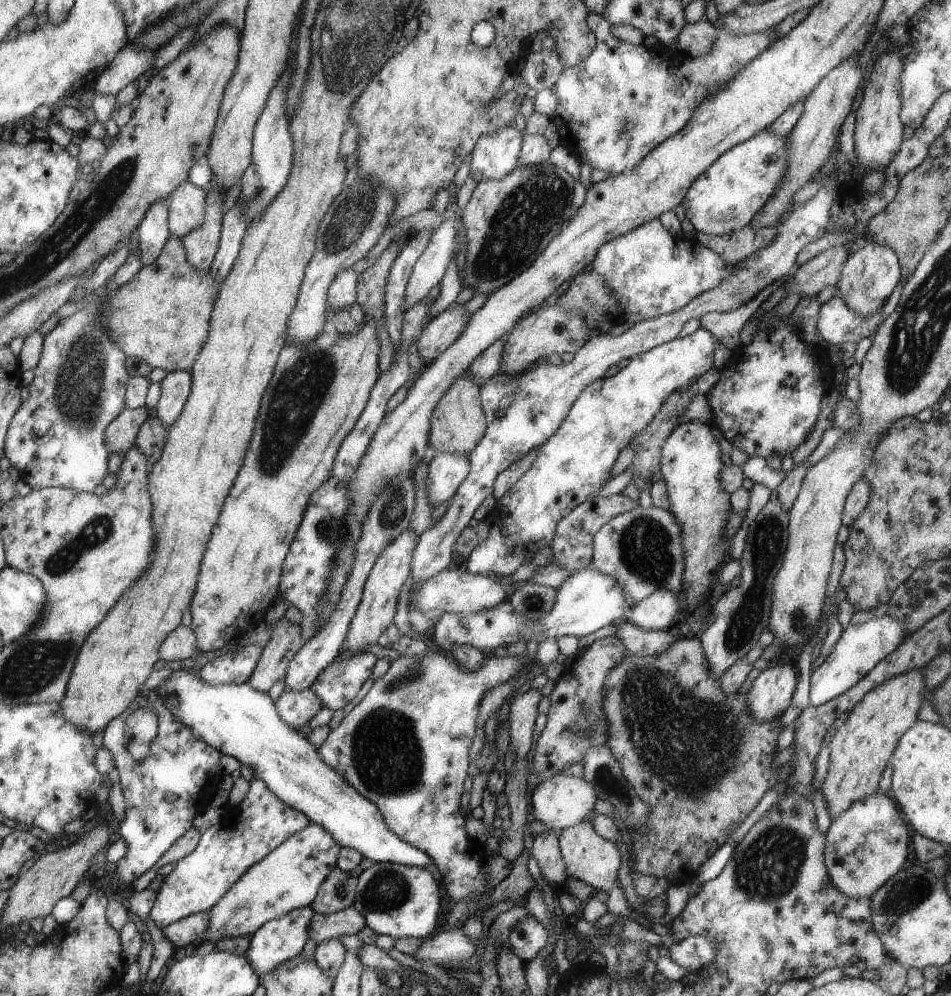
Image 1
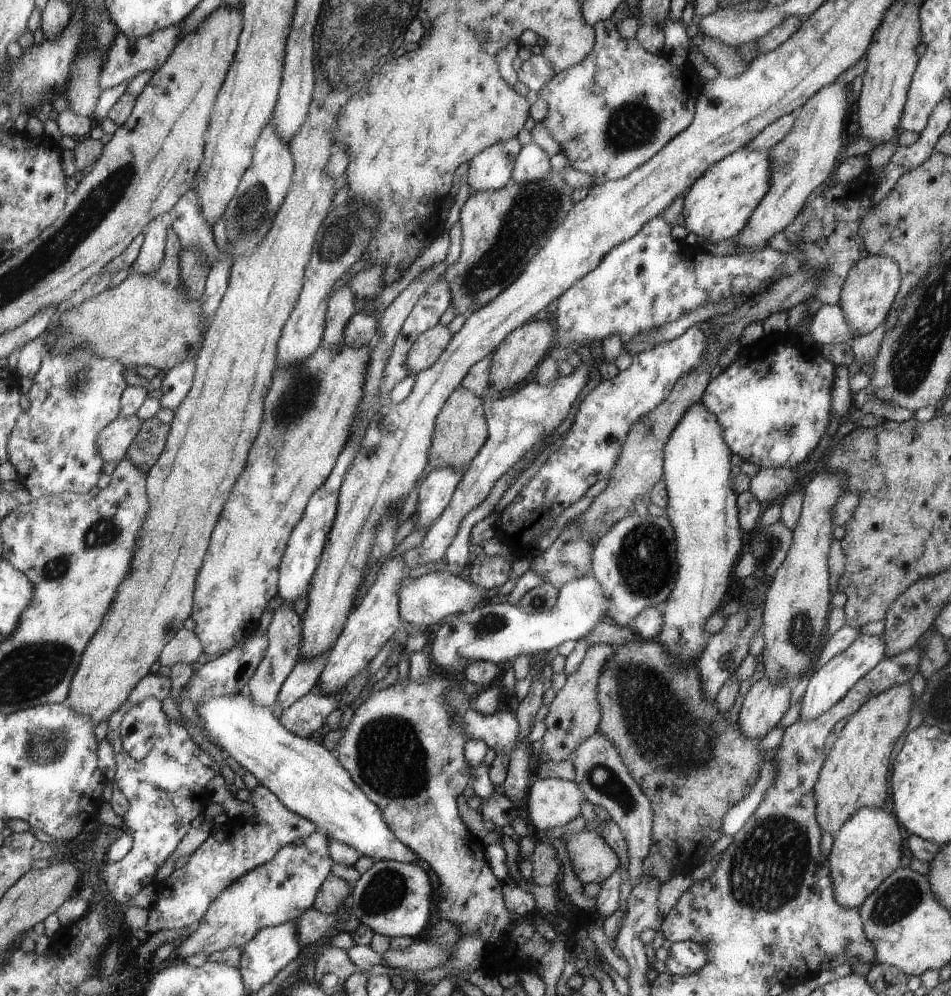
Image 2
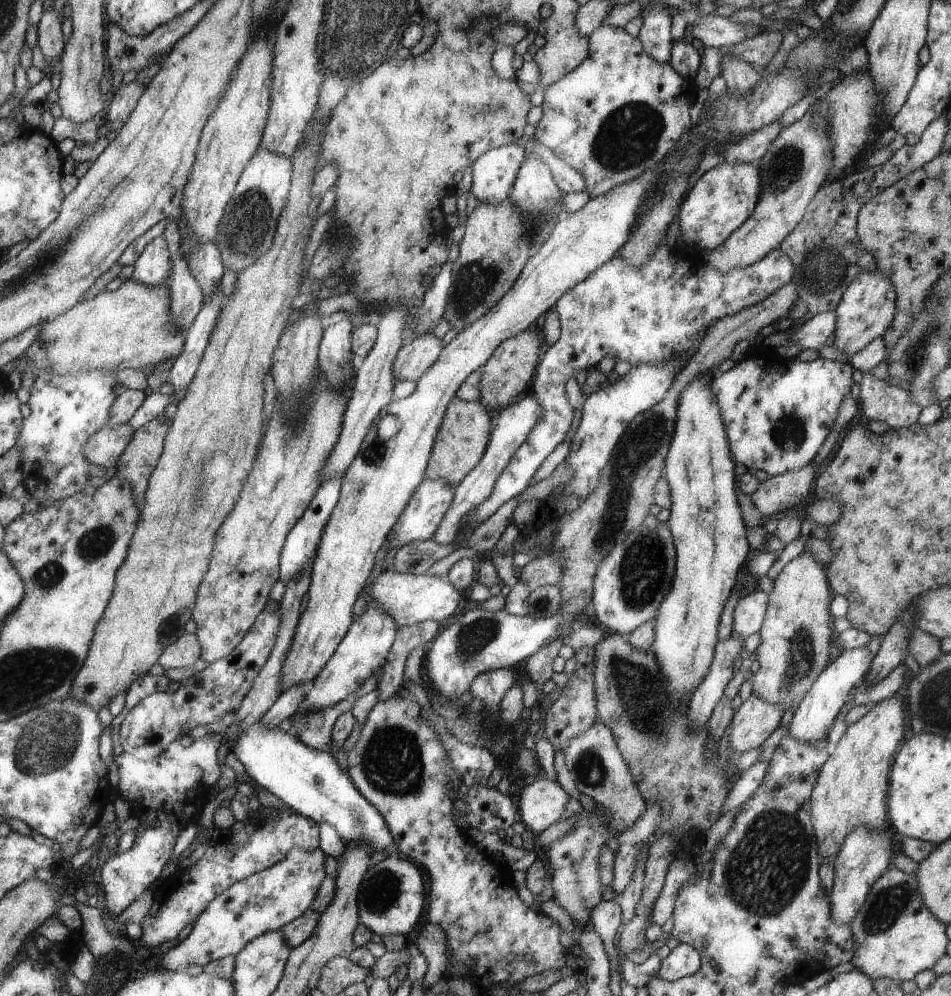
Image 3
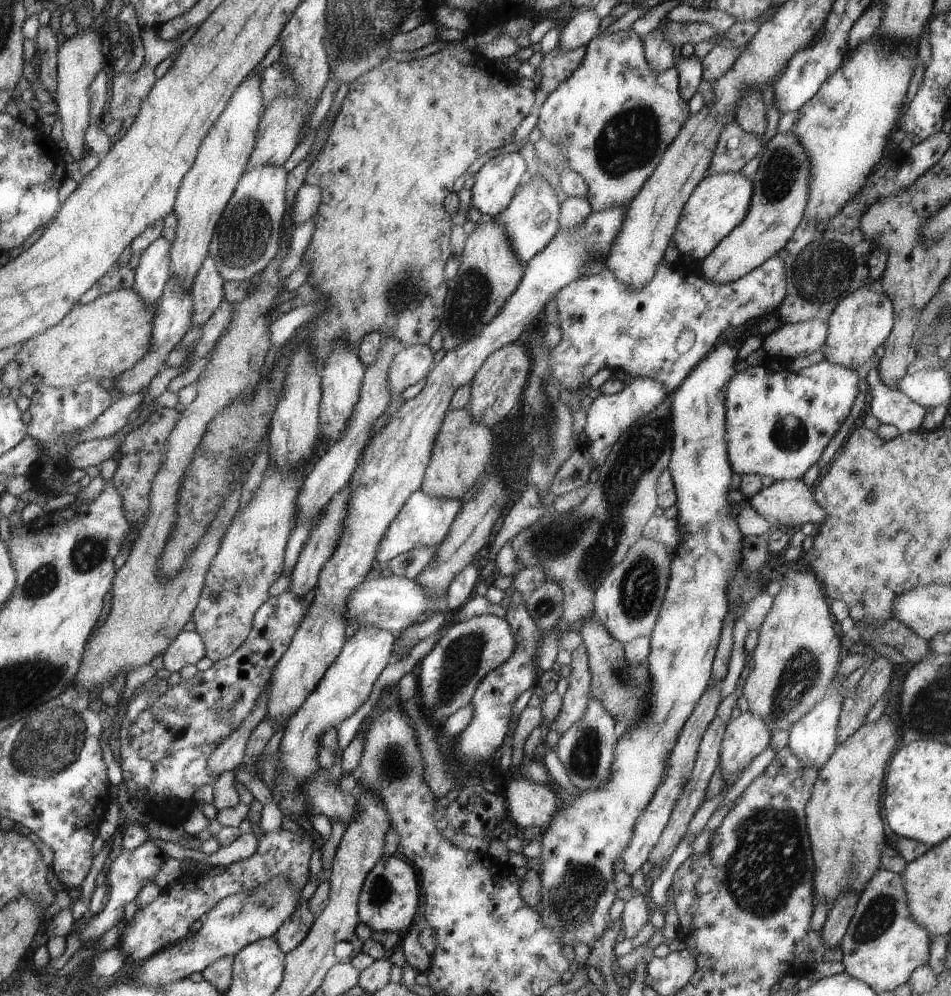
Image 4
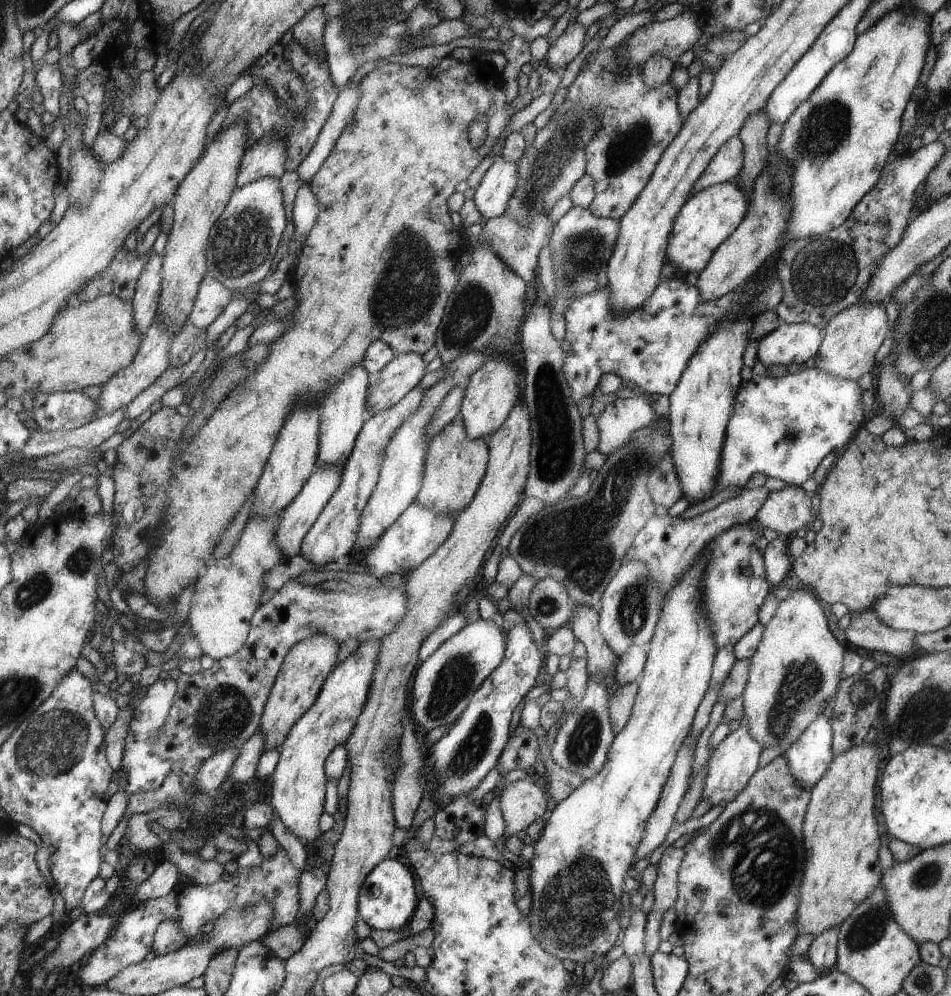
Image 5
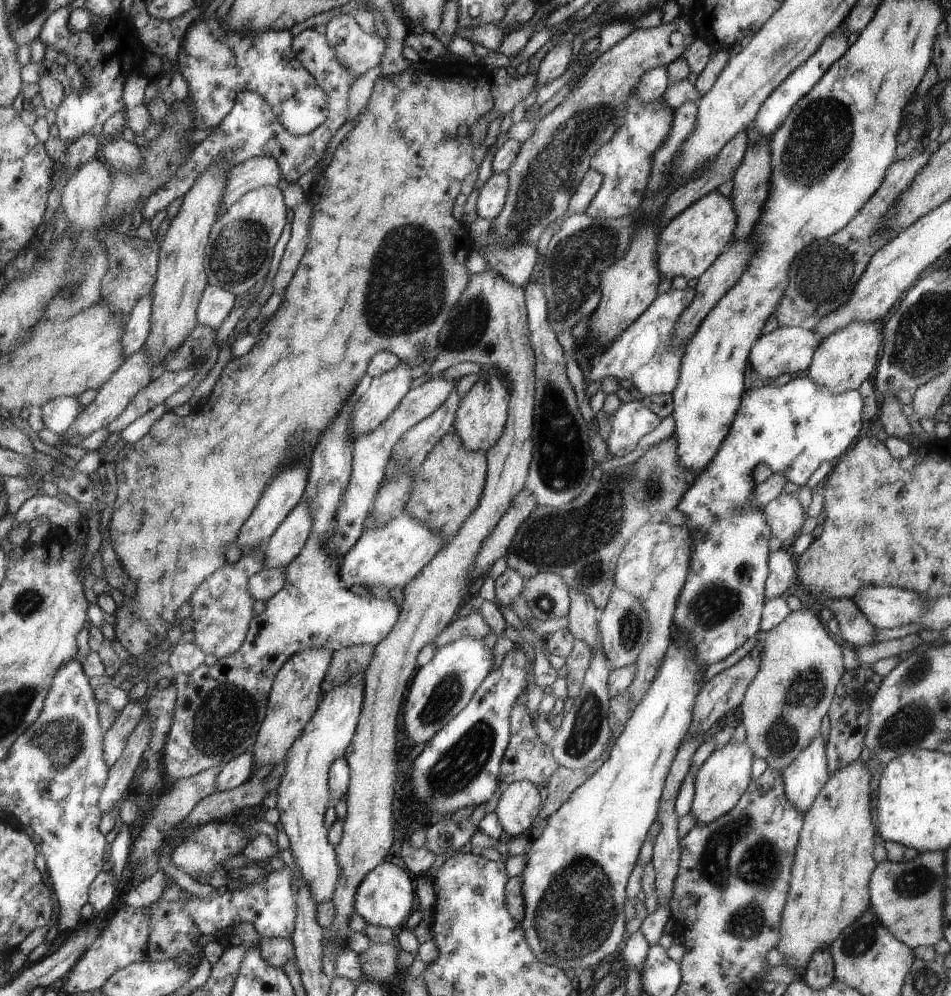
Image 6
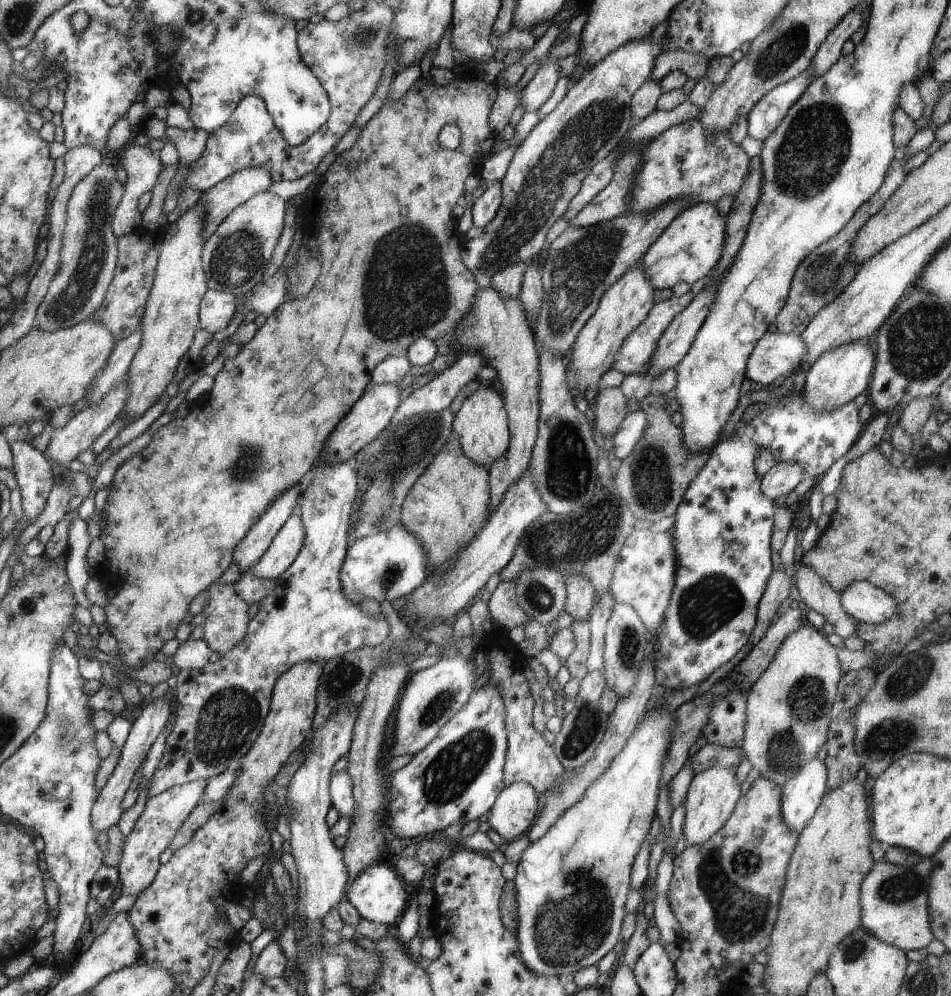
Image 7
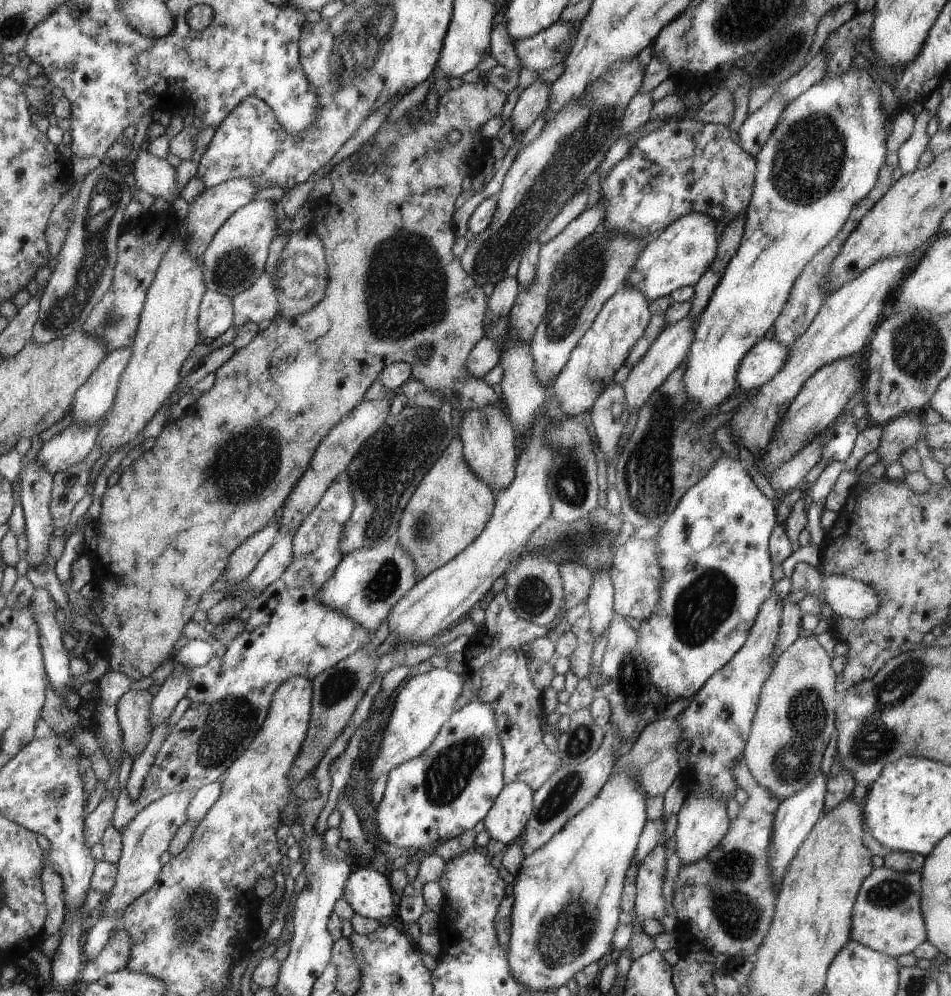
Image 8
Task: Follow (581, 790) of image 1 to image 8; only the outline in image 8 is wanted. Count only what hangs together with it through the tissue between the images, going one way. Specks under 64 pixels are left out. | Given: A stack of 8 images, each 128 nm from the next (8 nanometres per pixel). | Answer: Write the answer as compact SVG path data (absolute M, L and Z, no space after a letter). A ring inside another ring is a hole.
M524 782L505 785L497 796L497 802L484 819L484 828L492 840L509 845L516 842L525 832L530 816L533 815L536 792Z

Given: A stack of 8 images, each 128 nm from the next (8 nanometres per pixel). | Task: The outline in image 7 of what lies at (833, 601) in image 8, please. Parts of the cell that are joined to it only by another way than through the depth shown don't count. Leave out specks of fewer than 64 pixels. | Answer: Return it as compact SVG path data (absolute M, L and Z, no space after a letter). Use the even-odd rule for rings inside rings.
M868 581L849 584L840 592L840 602L847 612L858 622L882 624L898 612L898 601L885 589Z

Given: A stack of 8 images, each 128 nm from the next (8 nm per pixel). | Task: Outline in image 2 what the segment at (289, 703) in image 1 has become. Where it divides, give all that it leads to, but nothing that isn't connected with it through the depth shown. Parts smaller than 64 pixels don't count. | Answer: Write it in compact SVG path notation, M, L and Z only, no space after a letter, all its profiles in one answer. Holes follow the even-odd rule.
M312 690L282 711L282 724L298 736L310 736L326 725L328 716L338 709L340 698L319 696Z

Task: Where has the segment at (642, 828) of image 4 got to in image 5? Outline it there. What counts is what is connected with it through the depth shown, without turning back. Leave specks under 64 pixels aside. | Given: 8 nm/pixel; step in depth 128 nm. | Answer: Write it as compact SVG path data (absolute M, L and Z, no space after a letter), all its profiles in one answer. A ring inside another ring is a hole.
M690 736L682 743L672 774L669 775L665 790L662 791L660 802L650 816L649 822L646 823L644 838L637 847L638 860L644 856L651 856L652 852L664 842L666 834L674 824L676 814L688 791L688 780L692 776L692 760L694 760L697 740L698 738Z

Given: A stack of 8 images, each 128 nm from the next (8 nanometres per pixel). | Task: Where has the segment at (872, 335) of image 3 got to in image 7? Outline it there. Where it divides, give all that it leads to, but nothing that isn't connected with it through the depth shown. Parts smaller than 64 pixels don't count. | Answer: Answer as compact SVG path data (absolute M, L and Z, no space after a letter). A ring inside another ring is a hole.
M856 340L850 344L842 344L833 351L825 352L806 374L801 390L802 396L818 410L835 409L852 402L856 396L868 393L872 382L873 370L877 364L877 354L866 344L866 340Z

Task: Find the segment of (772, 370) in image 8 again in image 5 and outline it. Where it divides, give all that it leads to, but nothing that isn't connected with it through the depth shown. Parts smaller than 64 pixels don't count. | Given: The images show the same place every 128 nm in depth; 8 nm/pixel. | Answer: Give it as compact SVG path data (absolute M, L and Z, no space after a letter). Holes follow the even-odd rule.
M781 323L778 328L757 341L757 360L760 360L766 368L772 368L780 364L786 368L788 365L798 364L799 367L803 368L807 366L807 362L810 358L814 358L814 356L817 355L822 342L824 342L824 331L821 327L804 323Z

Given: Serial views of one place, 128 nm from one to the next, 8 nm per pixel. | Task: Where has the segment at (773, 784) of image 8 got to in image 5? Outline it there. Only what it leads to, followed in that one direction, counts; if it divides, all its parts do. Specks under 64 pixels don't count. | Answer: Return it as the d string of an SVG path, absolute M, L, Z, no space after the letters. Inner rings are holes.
M792 591L788 598L780 601L774 617L765 625L762 640L756 652L751 656L752 664L744 692L744 716L748 719L749 731L754 740L758 740L765 748L781 746L780 754L785 755L794 744L801 739L802 732L810 724L822 716L832 701L842 674L842 644L828 630L828 618L822 604L806 591Z

